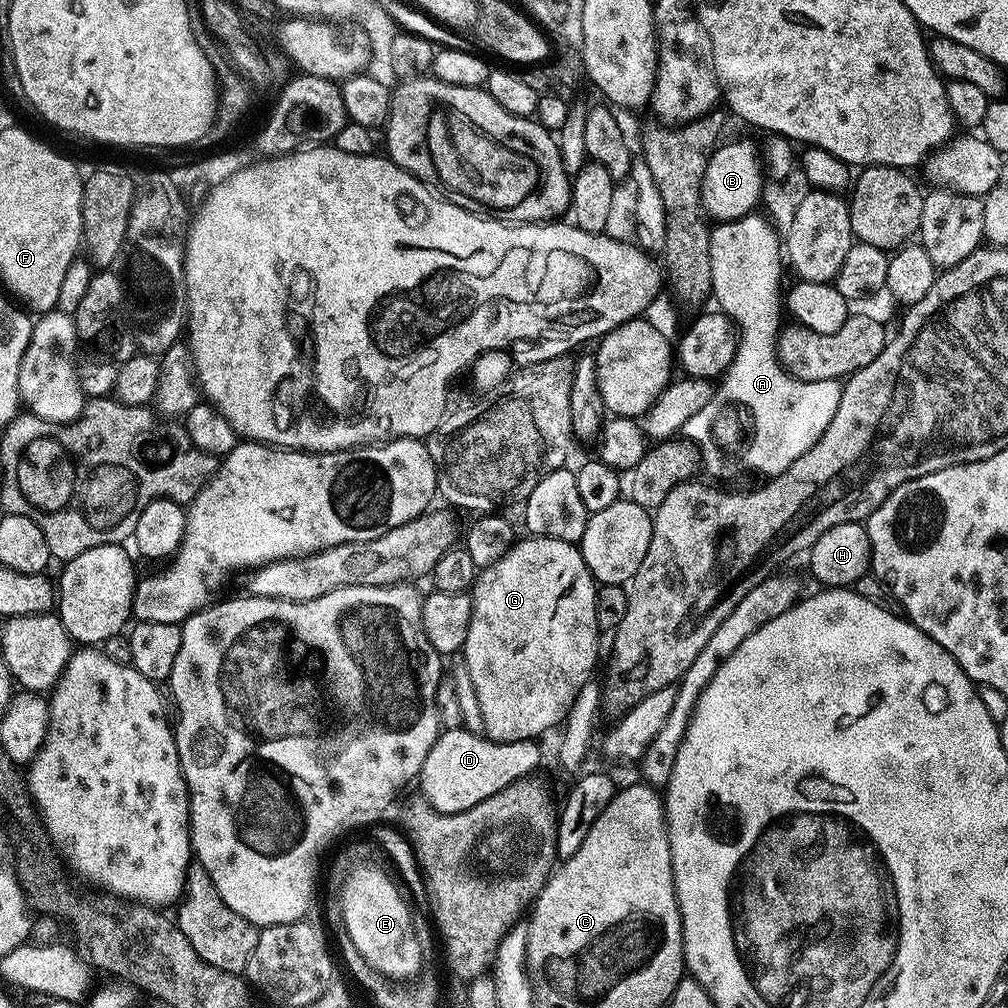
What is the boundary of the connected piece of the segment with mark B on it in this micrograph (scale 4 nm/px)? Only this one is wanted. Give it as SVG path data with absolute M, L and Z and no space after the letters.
M746 138L725 141L708 157L702 188L705 212L721 223L749 215L759 205L765 184L764 160L757 144Z

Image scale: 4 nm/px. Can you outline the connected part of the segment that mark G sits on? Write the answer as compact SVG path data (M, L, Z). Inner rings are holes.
M529 535L528 540L517 539L512 548L498 562L491 564L477 575L476 583L470 589L472 597L472 617L469 630L462 649L462 664L468 668L470 679L474 682L475 693L478 694L478 703L482 708L482 719L485 722L485 730L488 739L506 742L518 742L519 740L536 740L543 732L548 732L552 727L563 725L568 716L570 706L574 706L574 698L578 698L578 690L586 686L588 680L593 679L596 668L596 659L600 656L600 639L602 633L596 615L594 614L594 602L596 601L597 583L592 578L592 572L586 566L579 547L570 542L562 542L558 538L546 538L545 536Z

